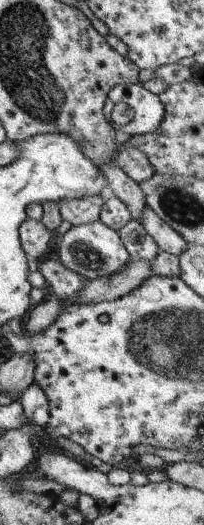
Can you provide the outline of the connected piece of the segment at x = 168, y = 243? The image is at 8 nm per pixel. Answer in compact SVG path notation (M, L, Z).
M147 205L141 209L139 222L144 231L154 240L159 251L171 253L176 257L181 251L184 251L187 244L184 238L164 224Z

